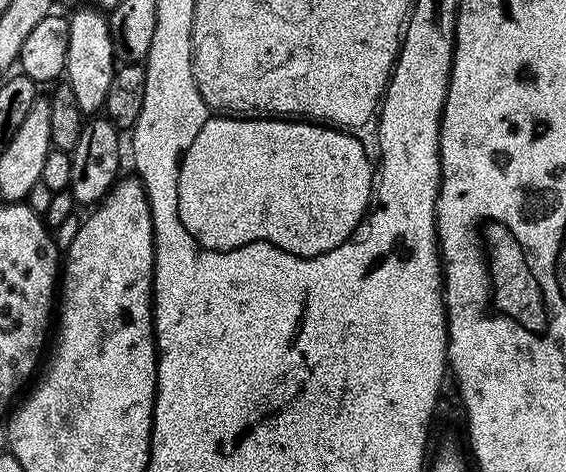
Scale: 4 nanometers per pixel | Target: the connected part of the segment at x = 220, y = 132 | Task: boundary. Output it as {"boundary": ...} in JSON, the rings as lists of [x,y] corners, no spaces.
{"boundary":[[[216,115],[207,118],[204,127],[200,129],[195,142],[192,144],[193,148],[185,162],[185,174],[182,177],[187,185],[193,187],[194,183],[194,192],[192,192],[192,189],[185,192],[186,206],[184,212],[187,216],[185,222],[187,227],[191,228],[193,236],[198,238],[199,242],[205,242],[206,245],[230,248],[243,242],[249,242],[253,238],[265,237],[270,242],[275,241],[279,245],[285,246],[286,250],[295,253],[319,253],[323,249],[336,246],[337,241],[342,240],[342,237],[353,229],[355,222],[369,209],[370,196],[373,193],[374,186],[372,165],[367,155],[369,152],[367,146],[362,144],[361,138],[357,138],[345,130],[339,130],[333,126],[322,126],[317,123],[305,123],[300,119],[243,118]]]}

